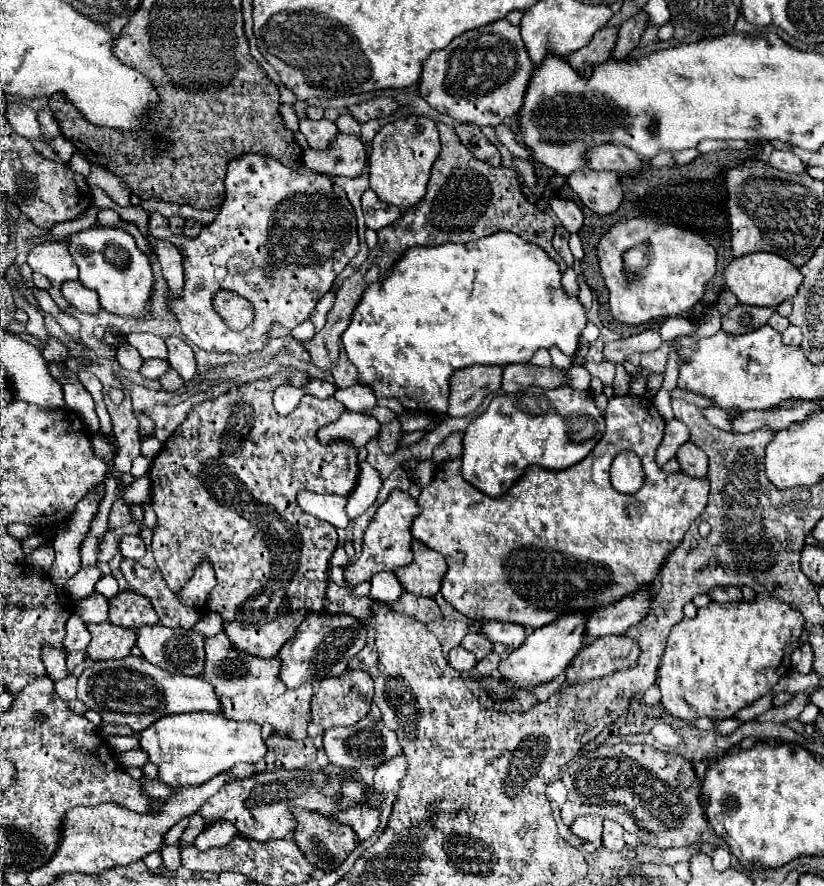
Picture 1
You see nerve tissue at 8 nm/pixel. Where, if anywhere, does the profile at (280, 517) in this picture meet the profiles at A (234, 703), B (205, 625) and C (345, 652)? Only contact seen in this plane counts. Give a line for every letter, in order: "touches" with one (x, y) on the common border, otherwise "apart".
A: touches (245, 651)
B: touches (220, 617)
C: touches (296, 629)

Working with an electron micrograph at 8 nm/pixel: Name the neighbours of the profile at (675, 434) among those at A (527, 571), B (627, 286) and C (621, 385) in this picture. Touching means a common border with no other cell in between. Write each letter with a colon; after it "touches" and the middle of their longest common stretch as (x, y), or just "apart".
A: touches (658, 447)
B: apart
C: apart

